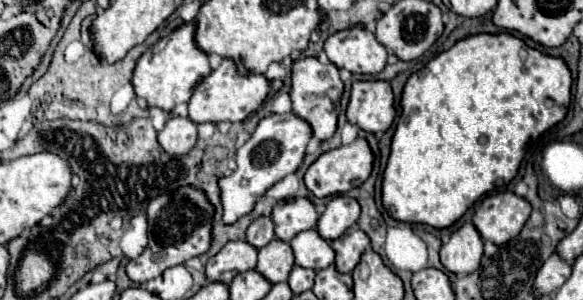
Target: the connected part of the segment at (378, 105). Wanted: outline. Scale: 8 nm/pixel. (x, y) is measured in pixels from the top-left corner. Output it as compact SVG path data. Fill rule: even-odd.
M354 82L346 118L364 132L386 132L396 116L394 94L388 82Z

